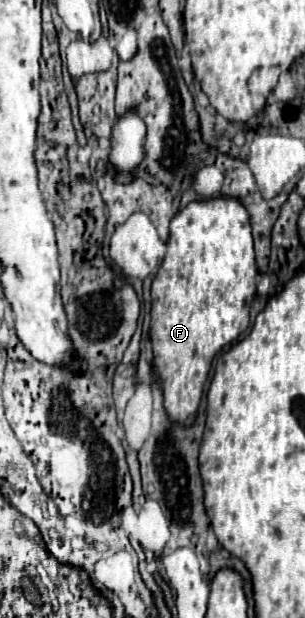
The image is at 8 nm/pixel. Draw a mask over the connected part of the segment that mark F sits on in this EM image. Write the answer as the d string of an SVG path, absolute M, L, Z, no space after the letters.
M223 194L219 198L193 200L171 220L167 254L151 284L151 346L163 386L163 404L171 420L181 424L195 420L213 356L225 344L237 340L249 326L249 304L255 296L257 272L251 218L247 218L247 210L235 198Z

